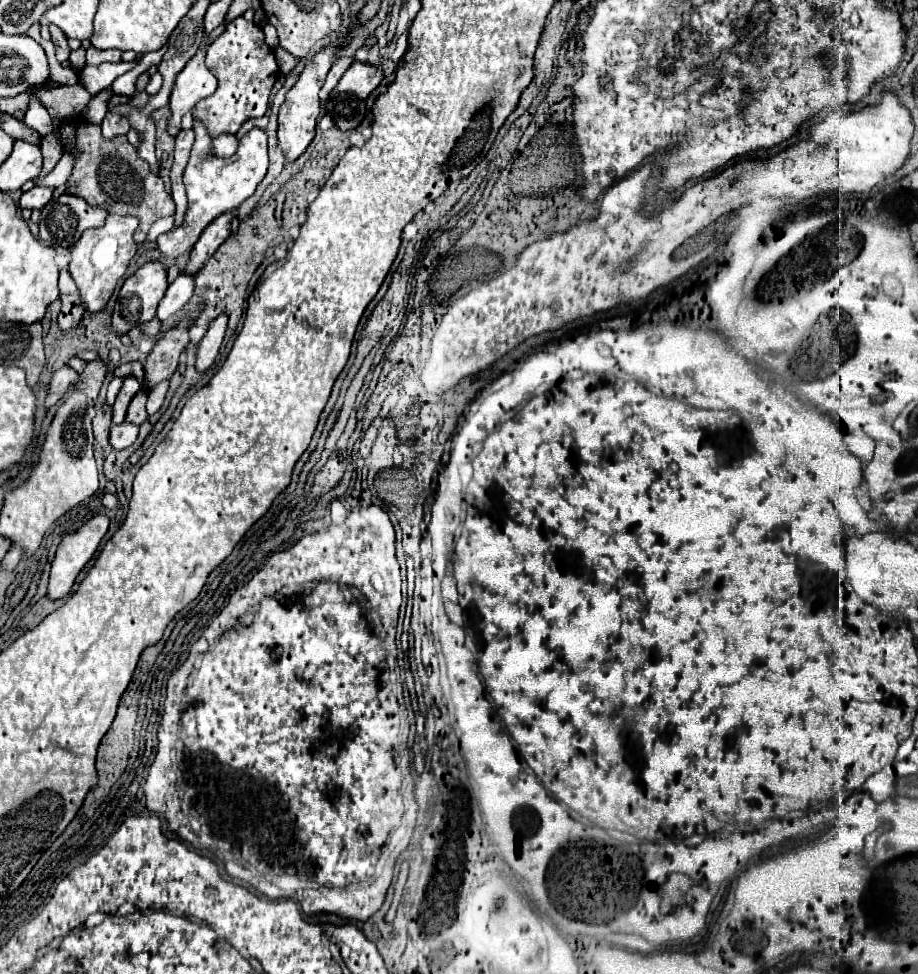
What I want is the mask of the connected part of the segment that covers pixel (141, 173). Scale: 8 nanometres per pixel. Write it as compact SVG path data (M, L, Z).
M80 118L76 126L76 140L76 150L72 154L78 154L78 158L70 176L72 186L68 188L68 192L82 196L90 206L100 206L110 214L136 216L140 224L134 232L134 240L138 244L146 242L150 226L156 220L174 214L176 208L172 198L164 190L162 178L150 170L148 162L138 158L136 148L124 136L104 140L98 124L90 124Z

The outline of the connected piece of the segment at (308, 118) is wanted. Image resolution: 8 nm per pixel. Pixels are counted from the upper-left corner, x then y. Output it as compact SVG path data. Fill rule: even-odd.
M340 34L338 40L326 44L302 70L298 82L288 90L286 94L286 100L284 104L280 106L280 112L278 112L278 144L280 144L280 150L284 152L286 160L296 160L306 148L308 144L312 142L314 138L314 128L316 128L316 118L320 114L320 100L318 100L318 92L320 92L320 86L324 84L324 78L328 74L328 70L332 68L334 64L334 58L336 58L336 52L344 46L350 44L350 36L348 34Z

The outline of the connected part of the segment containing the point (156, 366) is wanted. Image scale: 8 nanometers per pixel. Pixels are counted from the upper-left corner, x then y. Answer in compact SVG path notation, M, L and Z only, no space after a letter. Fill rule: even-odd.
M182 318L156 342L156 346L144 362L144 390L152 390L158 382L170 380L170 376L176 372L180 354L190 342L188 326L188 320Z

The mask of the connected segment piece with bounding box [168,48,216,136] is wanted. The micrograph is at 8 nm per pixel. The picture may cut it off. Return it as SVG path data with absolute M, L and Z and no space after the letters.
M200 48L192 60L178 74L176 84L170 94L170 118L168 118L168 134L176 136L181 131L181 119L186 112L194 108L194 104L216 90L216 78L208 72L204 64L206 50Z

